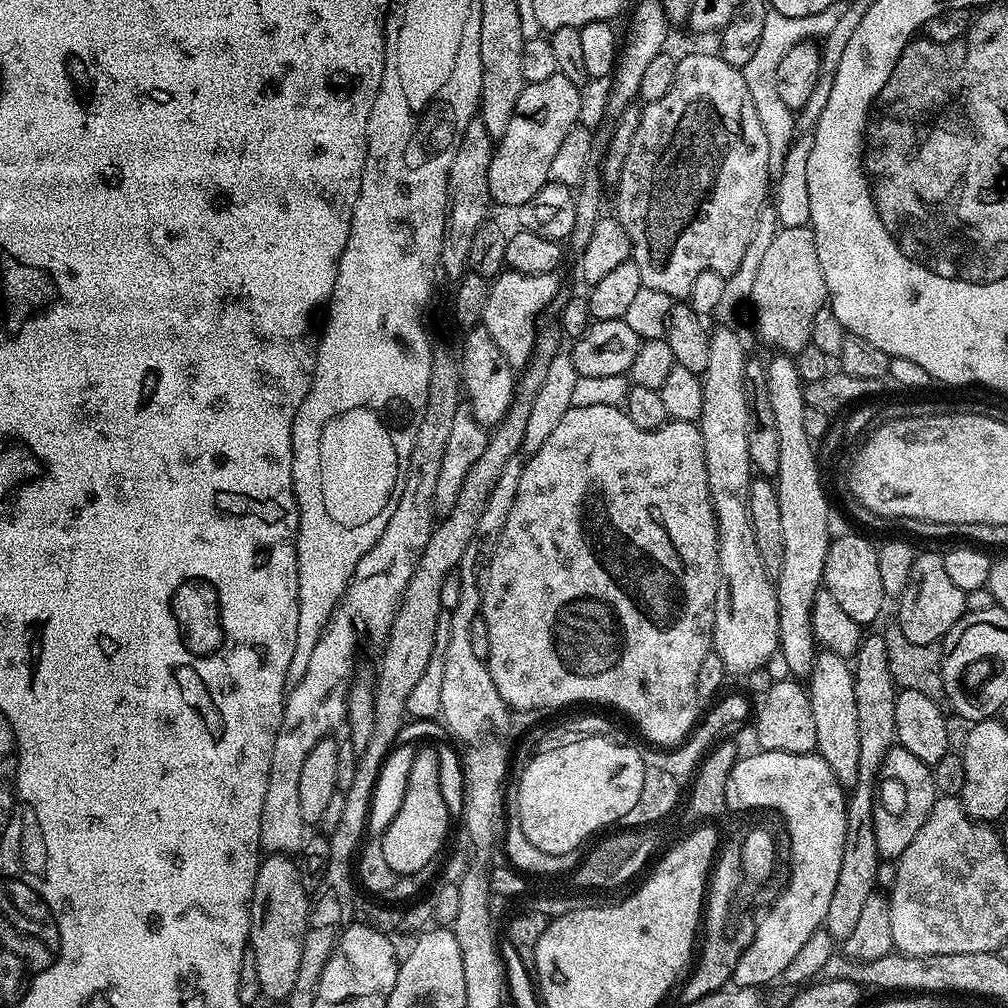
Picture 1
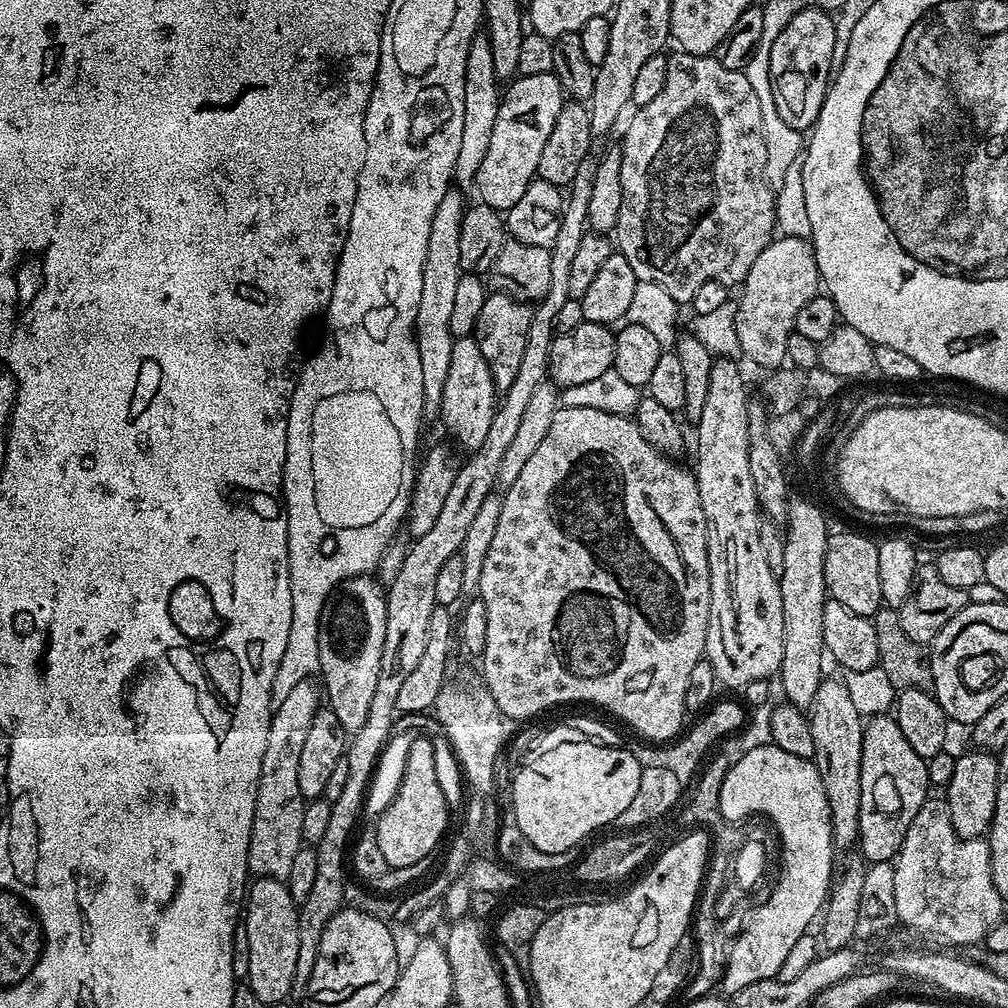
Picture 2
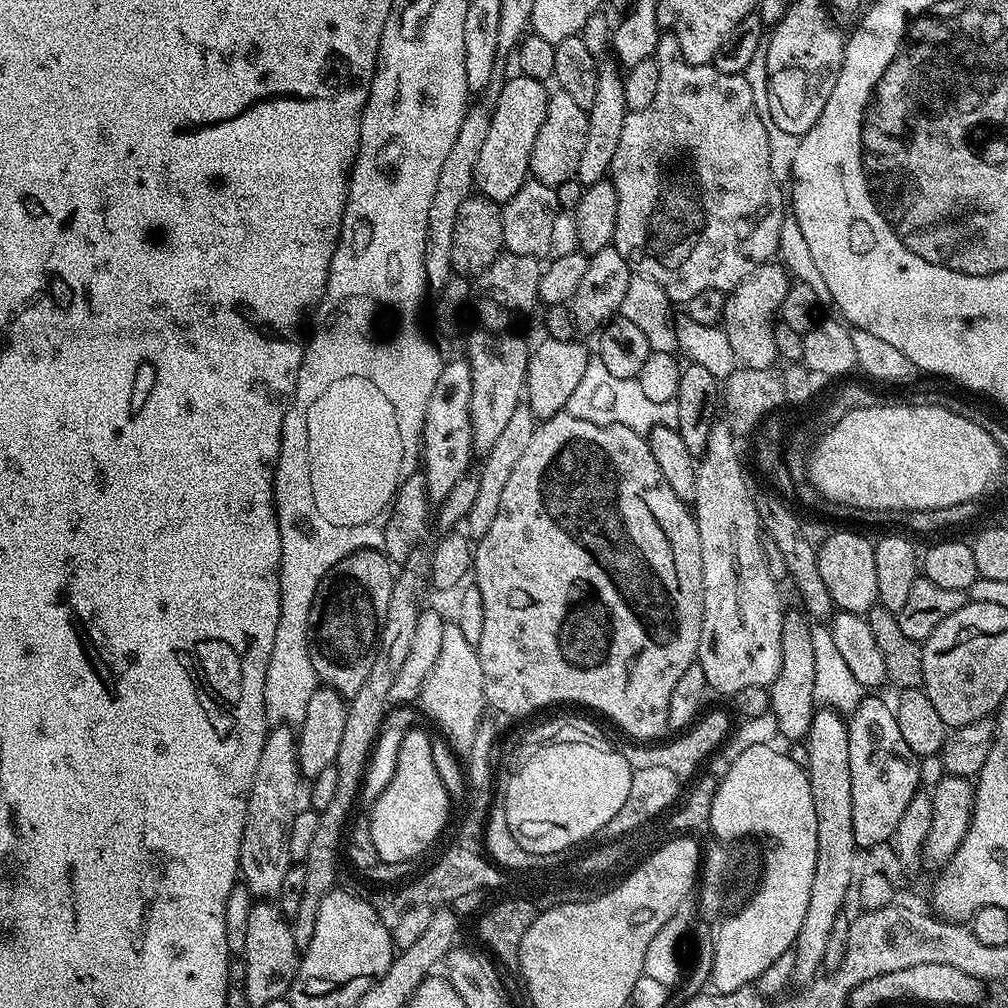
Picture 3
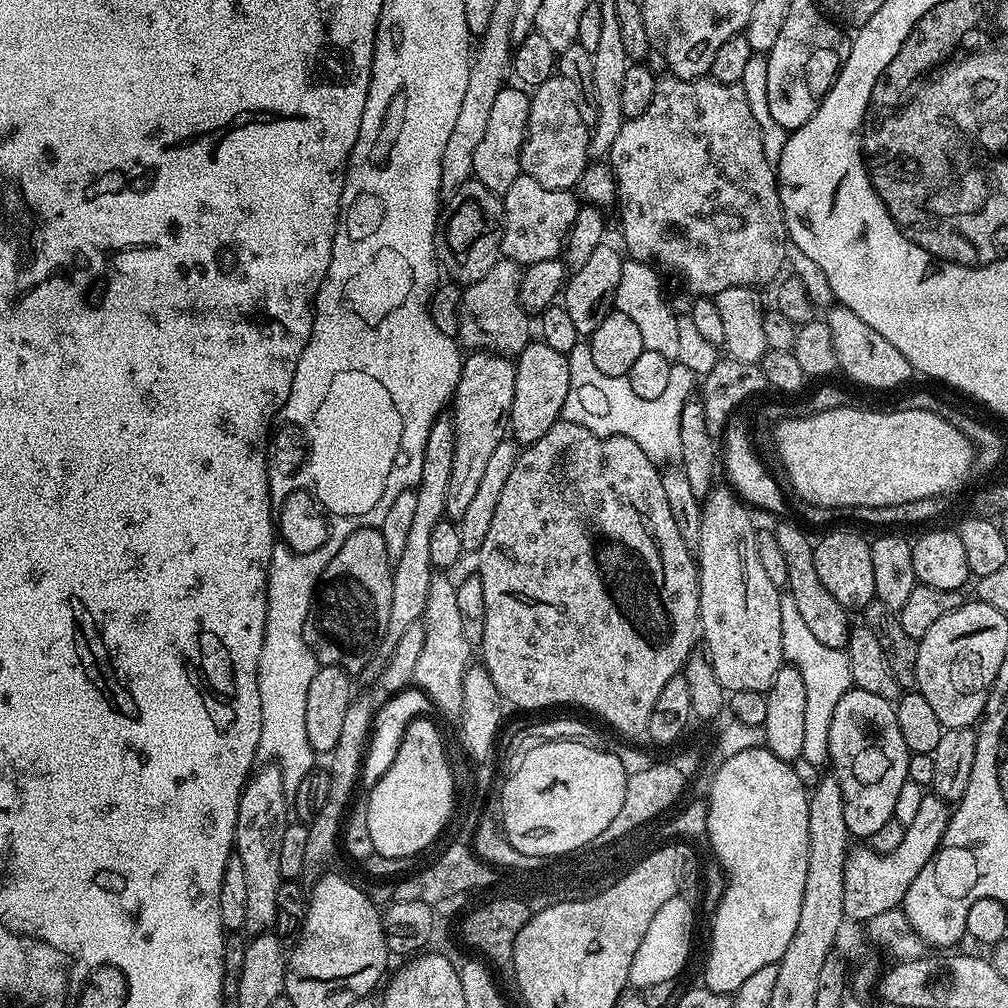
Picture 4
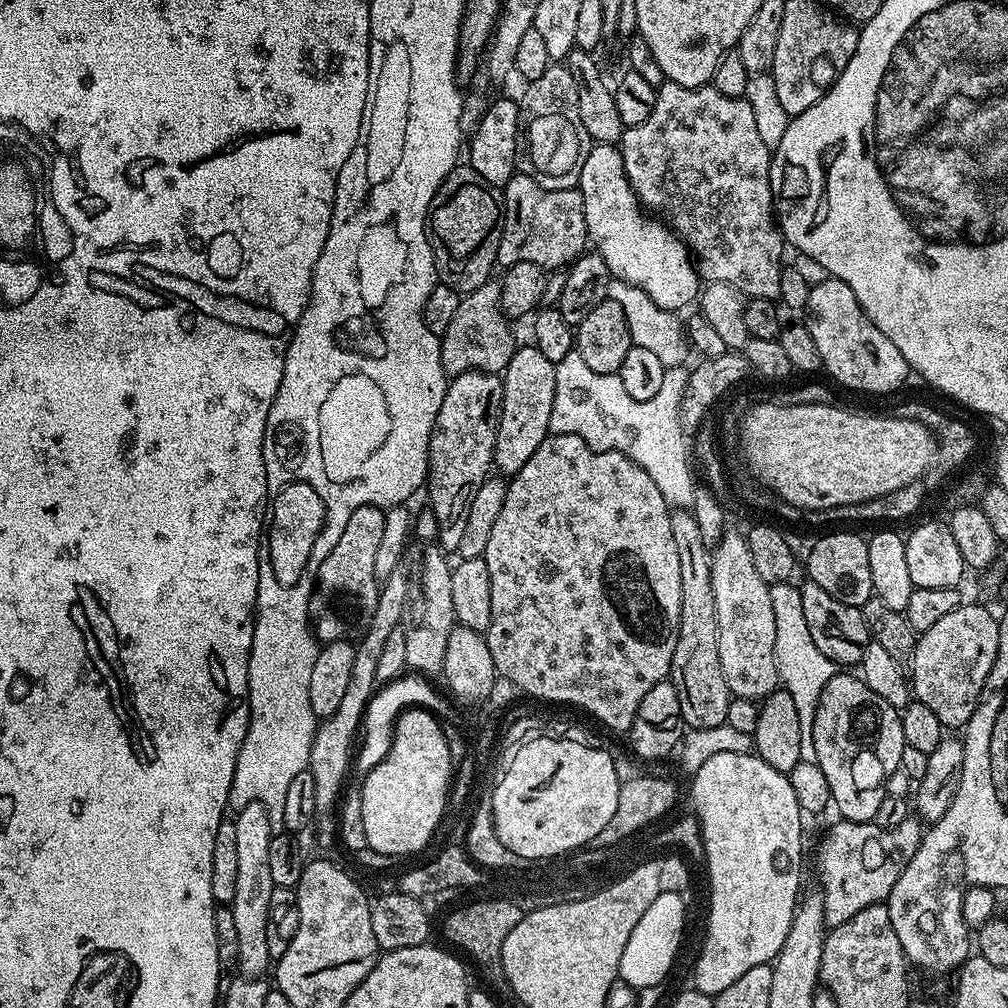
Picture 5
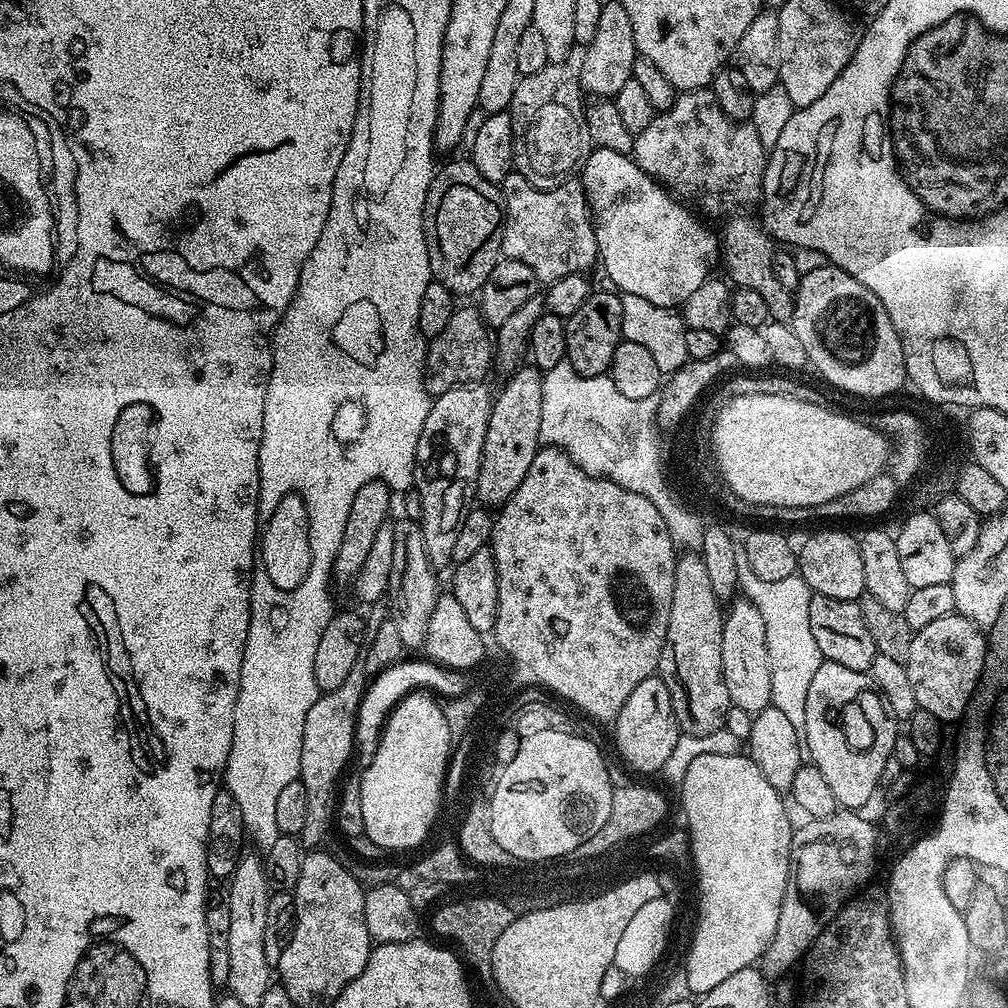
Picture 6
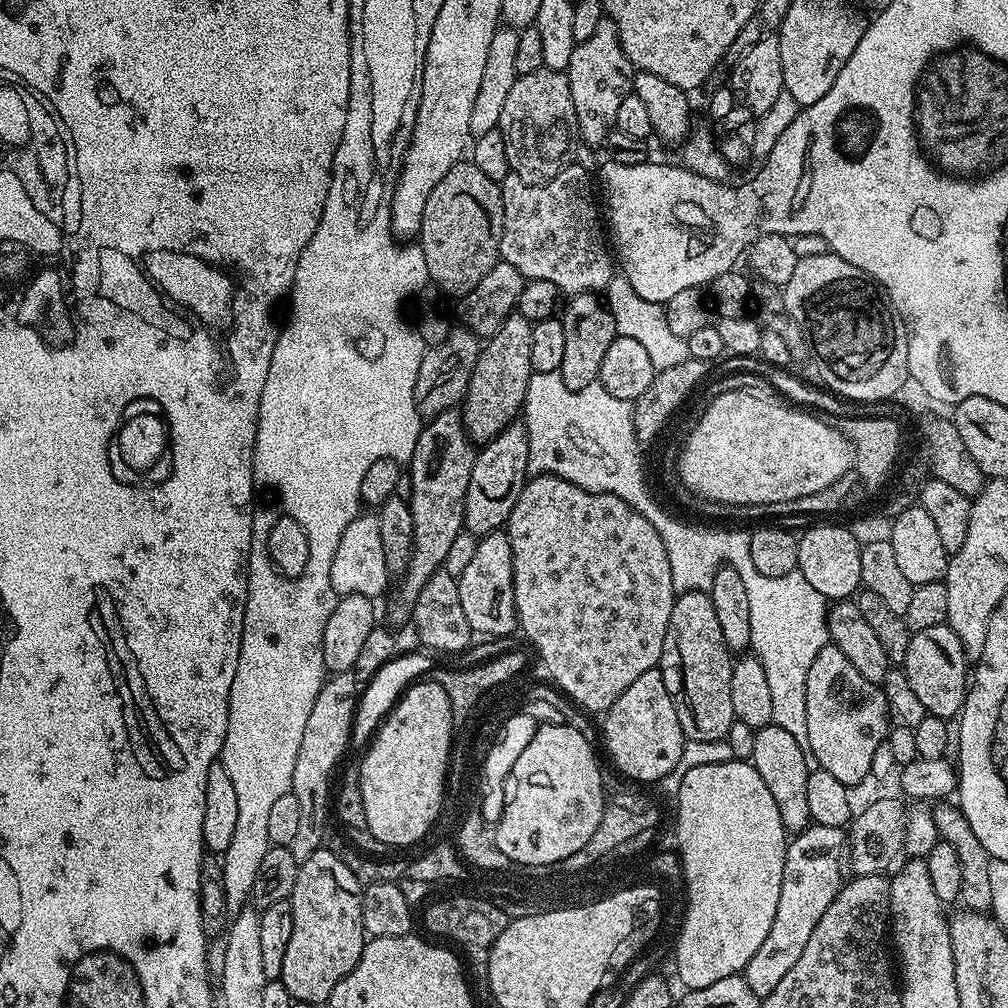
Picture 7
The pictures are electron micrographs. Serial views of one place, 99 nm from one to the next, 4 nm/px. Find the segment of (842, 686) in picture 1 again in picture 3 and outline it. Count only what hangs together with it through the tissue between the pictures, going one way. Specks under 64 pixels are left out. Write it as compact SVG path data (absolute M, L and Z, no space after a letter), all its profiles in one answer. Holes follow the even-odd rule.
M821 707L814 714L806 743L810 754L806 771L810 794L814 794L814 814L818 814L818 858L814 864L814 883L810 886L810 903L806 906L806 914L802 917L802 926L794 945L796 957L792 978L800 986L811 984L821 971L830 930L834 930L834 922L841 919L840 907L847 902L848 891L851 888L853 891L854 877L858 872L858 849L854 842L854 794L850 794L850 738L845 717L835 708Z

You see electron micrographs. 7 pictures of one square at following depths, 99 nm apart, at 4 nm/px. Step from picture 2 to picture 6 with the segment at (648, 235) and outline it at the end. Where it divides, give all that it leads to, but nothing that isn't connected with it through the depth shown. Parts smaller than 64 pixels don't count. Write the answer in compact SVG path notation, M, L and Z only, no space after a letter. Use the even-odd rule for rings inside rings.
M706 87L695 88L693 92L680 92L675 102L666 111L657 112L650 126L646 126L646 130L635 133L635 137L636 141L630 155L643 172L653 176L681 201L696 200L695 207L709 221L721 220L724 223L722 264L724 260L725 266L728 267L727 279L733 285L755 290L761 296L762 302L766 302L768 315L773 321L787 321L792 314L794 296L790 289L782 286L782 282L778 282L778 278L774 278L772 265L774 241L754 215L764 195L766 163L766 149L758 139L758 130L754 130L750 122L730 119L722 110L722 106L718 106L718 98L714 98L711 87Z

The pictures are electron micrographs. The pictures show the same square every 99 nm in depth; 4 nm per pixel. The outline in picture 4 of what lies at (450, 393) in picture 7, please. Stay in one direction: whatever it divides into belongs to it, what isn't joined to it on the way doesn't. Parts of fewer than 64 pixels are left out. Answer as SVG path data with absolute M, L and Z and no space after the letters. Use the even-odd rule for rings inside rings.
M501 258L494 266L490 266L486 278L478 278L478 282L463 289L458 340L465 349L496 352L499 356L515 358L529 344L530 316L520 304L520 283L523 277L521 265Z

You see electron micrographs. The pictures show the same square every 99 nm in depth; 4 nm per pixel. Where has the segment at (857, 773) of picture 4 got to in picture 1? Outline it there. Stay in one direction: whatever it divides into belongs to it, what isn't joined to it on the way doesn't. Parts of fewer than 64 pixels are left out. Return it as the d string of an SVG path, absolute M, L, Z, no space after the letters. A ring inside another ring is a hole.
M894 746L889 750L880 767L876 785L878 803L874 806L874 818L872 819L874 822L874 838L878 838L878 850L885 861L895 861L904 853L906 846L910 846L910 842L914 842L914 834L918 834L918 830L922 830L922 822L926 822L937 795L936 787L932 781L932 769L929 765L923 764L918 758L914 758L914 754L910 754L910 750L905 748Z

